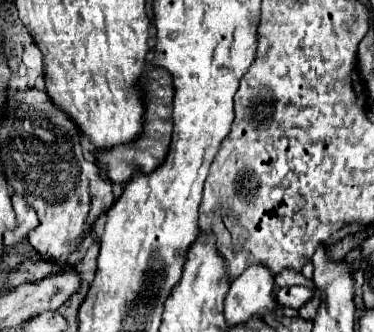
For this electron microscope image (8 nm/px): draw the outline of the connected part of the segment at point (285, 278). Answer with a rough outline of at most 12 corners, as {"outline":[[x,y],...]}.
{"outline":[[284,269],[276,275],[278,287],[304,285],[315,289],[316,286],[302,273]]}

